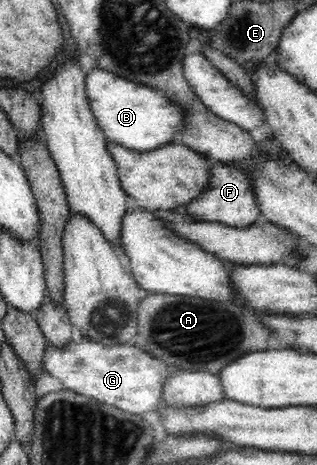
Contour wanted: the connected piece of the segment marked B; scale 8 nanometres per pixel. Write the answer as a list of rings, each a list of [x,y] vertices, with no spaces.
[[[92,64],[86,75],[88,101],[108,143],[115,142],[135,151],[151,151],[161,143],[178,142],[176,132],[182,125],[182,110],[163,92],[120,78]]]

